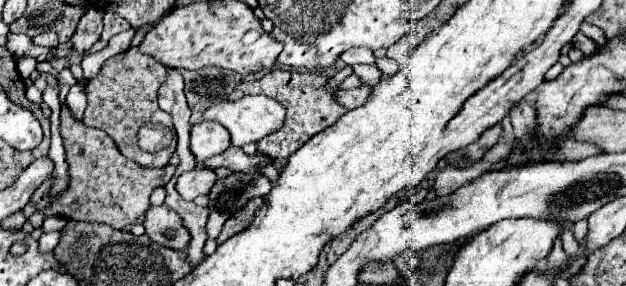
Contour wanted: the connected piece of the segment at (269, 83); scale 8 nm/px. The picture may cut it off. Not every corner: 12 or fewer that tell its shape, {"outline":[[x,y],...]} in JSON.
{"outline":[[275,68],[229,100],[265,94],[287,108],[285,126],[257,142],[289,158],[347,112],[319,72]]}

